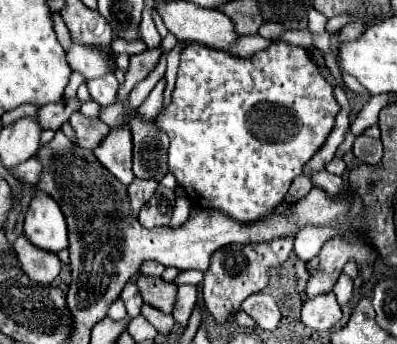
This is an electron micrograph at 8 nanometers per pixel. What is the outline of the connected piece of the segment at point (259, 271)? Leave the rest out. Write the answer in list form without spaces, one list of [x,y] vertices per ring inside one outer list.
[[[293,237],[275,239],[261,245],[225,245],[211,255],[209,269],[203,279],[203,299],[209,313],[217,323],[223,323],[229,315],[239,311],[239,305],[253,293],[259,293],[269,283],[269,269],[283,265],[293,249]]]

